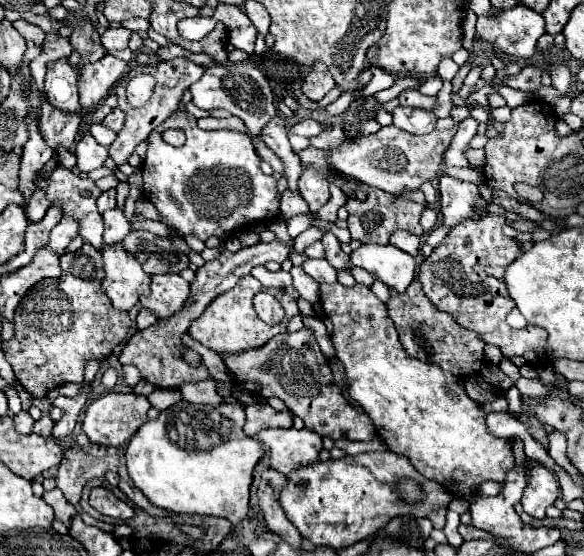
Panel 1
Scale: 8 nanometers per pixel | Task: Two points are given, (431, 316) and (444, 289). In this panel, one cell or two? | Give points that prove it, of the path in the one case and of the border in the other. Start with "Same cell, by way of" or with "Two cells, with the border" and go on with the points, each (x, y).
Two cells, with the border (417, 278), (425, 295), (431, 300), (433, 305), (436, 305), (441, 311), (452, 315), (453, 319), (461, 327), (476, 333), (486, 344)

